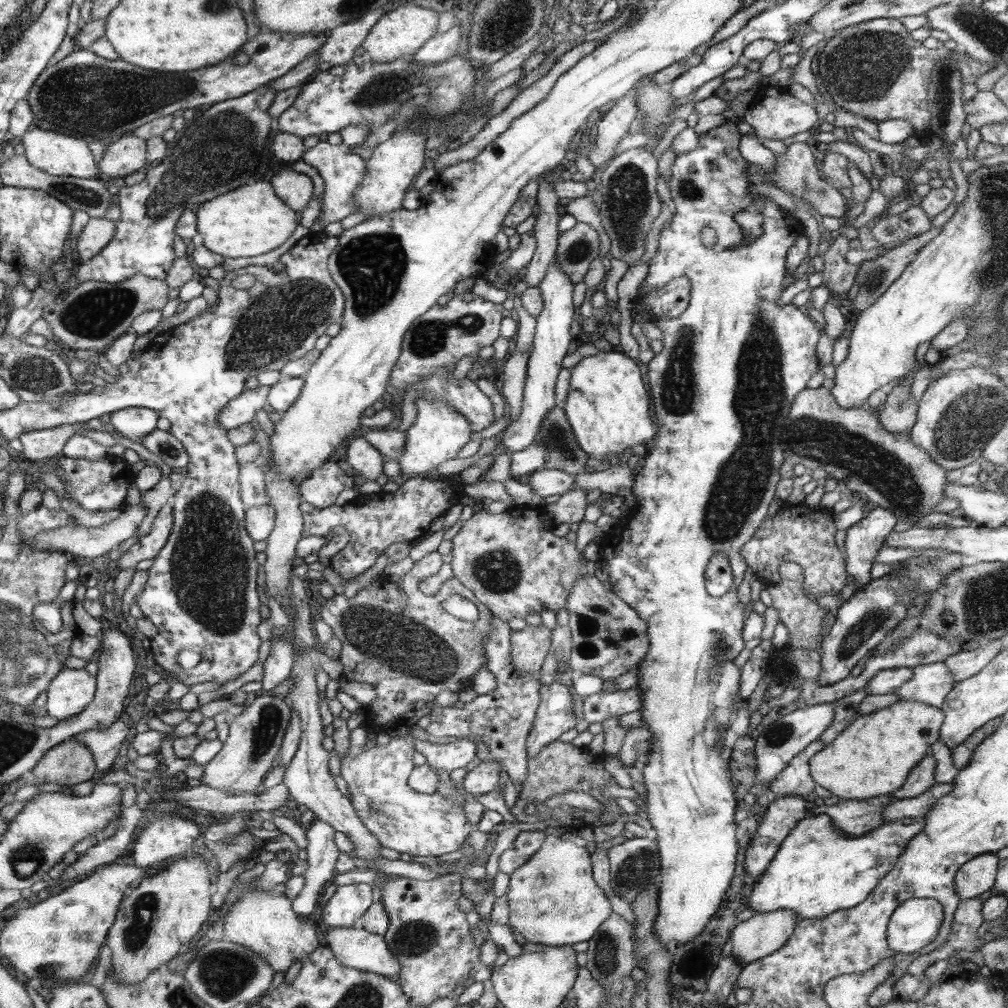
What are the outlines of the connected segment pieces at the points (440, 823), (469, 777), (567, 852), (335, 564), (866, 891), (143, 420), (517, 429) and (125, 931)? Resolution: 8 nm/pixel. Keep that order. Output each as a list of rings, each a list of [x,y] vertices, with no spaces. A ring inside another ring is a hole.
[[[358,726],[350,732],[350,747],[348,747],[348,753],[342,757],[340,776],[348,784],[348,792],[350,792],[354,810],[360,820],[364,822],[364,826],[378,838],[380,846],[392,848],[399,853],[406,852],[415,857],[440,856],[462,848],[462,845],[466,844],[466,840],[469,840],[470,833],[477,828],[466,818],[463,806],[456,806],[454,802],[446,800],[444,796],[437,793],[434,795],[420,794],[408,785],[408,778],[415,767],[412,756],[416,750],[410,744],[412,738],[398,736],[398,738],[391,738],[386,745],[375,745],[373,748],[364,749],[369,736],[364,726]]]
[[[489,759],[482,761],[478,766],[474,767],[466,773],[462,788],[472,796],[482,796],[498,787],[498,780],[502,764],[500,760]]]
[[[548,836],[532,858],[510,874],[506,891],[509,924],[529,943],[544,947],[592,940],[613,913],[608,895],[593,877],[592,855],[576,839]]]
[[[421,476],[410,478],[392,492],[380,491],[376,494],[360,494],[351,503],[345,506],[330,506],[320,509],[301,503],[303,523],[302,536],[329,537],[335,526],[344,526],[350,535],[347,545],[331,559],[330,568],[344,580],[352,580],[372,568],[378,556],[394,542],[410,542],[425,535],[430,526],[439,517],[445,517],[448,510],[460,503],[467,494],[463,491],[463,482],[455,482],[442,477],[432,480]]]
[[[828,814],[805,816],[782,841],[781,848],[778,849],[777,856],[770,861],[769,868],[759,876],[756,883],[753,882],[754,889],[750,892],[746,907],[751,908],[754,913],[790,910],[798,921],[824,919],[838,910],[852,909],[866,901],[874,888],[877,888],[878,882],[898,864],[898,857],[902,856],[910,838],[918,836],[924,828],[924,820],[916,818],[914,823],[908,825],[902,822],[882,823],[864,836],[850,836],[842,834],[842,830],[834,826]]]
[[[124,409],[110,414],[110,423],[114,425],[117,433],[127,439],[140,443],[148,434],[157,430],[158,414],[148,409]]]
[[[556,260],[550,262],[544,280],[538,284],[544,308],[536,317],[534,342],[532,342],[532,352],[527,362],[522,410],[520,410],[518,421],[510,422],[506,430],[498,436],[506,449],[513,453],[523,452],[534,444],[542,419],[548,415],[548,411],[556,407],[555,382],[562,368],[562,359],[568,354],[568,348],[572,342],[570,326],[575,319],[579,318],[578,308],[572,303],[574,287],[572,280],[558,268]]]
[[[184,855],[168,867],[144,877],[136,888],[126,893],[106,938],[106,945],[112,951],[111,974],[119,984],[144,981],[202,930],[211,912],[208,886],[206,860],[202,856]]]

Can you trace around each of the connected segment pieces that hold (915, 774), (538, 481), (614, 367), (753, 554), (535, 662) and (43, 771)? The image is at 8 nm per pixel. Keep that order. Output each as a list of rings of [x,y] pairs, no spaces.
[[[928,754],[917,764],[913,772],[910,772],[902,788],[896,790],[892,796],[896,796],[896,799],[912,798],[928,791],[936,784],[934,773],[936,773],[936,758]]]
[[[542,469],[530,476],[529,485],[544,499],[548,496],[562,496],[575,490],[575,476],[562,470]]]
[[[602,346],[599,353],[584,357],[570,369],[570,392],[563,409],[578,445],[590,457],[620,456],[616,452],[634,446],[643,448],[646,440],[657,434],[650,418],[648,390],[636,360]]]
[[[825,501],[814,509],[805,506],[805,502],[797,506],[784,503],[774,516],[766,517],[754,537],[742,545],[741,558],[764,584],[780,583],[780,567],[786,563],[795,563],[803,569],[805,583],[802,588],[814,600],[824,594],[840,594],[847,584],[847,575],[845,558],[835,541],[837,526],[831,510]]]
[[[528,626],[522,630],[511,630],[510,662],[516,670],[538,672],[550,652],[550,628]]]
[[[69,739],[50,748],[32,768],[32,773],[36,785],[60,788],[91,780],[96,770],[97,763],[92,751],[82,741]]]

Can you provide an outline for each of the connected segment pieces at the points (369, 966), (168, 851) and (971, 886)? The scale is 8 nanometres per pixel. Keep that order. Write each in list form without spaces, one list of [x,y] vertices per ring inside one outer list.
[[[360,925],[336,929],[328,927],[326,946],[343,966],[398,980],[400,961],[391,953],[386,940],[367,932]]]
[[[151,812],[142,829],[138,831],[138,838],[132,845],[131,859],[133,864],[146,868],[158,860],[166,860],[166,858],[174,858],[174,856],[182,856],[186,852],[192,850],[192,842],[200,839],[200,826],[192,820],[180,818],[180,816],[154,816]]]
[[[996,853],[982,854],[972,858],[955,874],[954,890],[961,900],[977,898],[994,886],[998,863]]]

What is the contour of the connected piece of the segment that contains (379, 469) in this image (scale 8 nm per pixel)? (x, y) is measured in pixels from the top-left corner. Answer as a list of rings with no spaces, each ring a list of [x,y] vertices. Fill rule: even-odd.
[[[362,436],[352,438],[346,448],[346,460],[364,481],[376,481],[383,474],[385,457]]]

